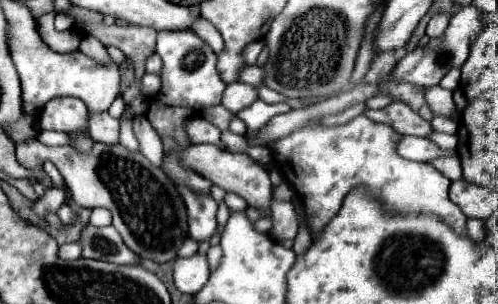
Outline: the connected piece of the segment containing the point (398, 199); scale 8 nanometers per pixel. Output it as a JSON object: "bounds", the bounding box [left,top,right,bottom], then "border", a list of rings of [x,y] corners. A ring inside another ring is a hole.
{"bounds":[265,115,467,239],"border":[[[359,115],[345,125],[333,127],[323,125],[321,121],[309,121],[309,125],[303,125],[277,141],[269,141],[265,147],[273,151],[285,179],[295,185],[293,189],[301,195],[313,239],[317,239],[329,221],[339,213],[345,195],[361,185],[371,191],[387,213],[429,213],[439,221],[445,221],[455,233],[467,235],[467,217],[449,201],[451,181],[429,163],[403,159],[397,153],[399,139],[401,133],[389,129],[389,125],[373,123],[365,115]]]}

